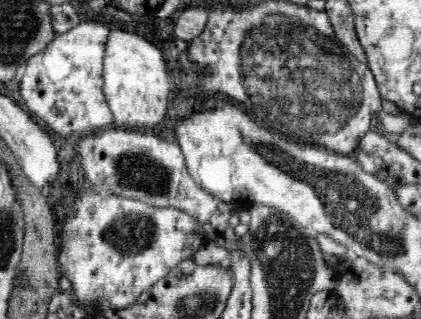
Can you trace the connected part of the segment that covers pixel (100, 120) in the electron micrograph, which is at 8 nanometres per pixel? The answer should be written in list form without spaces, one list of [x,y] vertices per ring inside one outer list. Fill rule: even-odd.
[[[81,22],[53,37],[44,51],[27,62],[21,82],[21,98],[29,111],[61,137],[75,132],[91,134],[115,126],[102,90],[105,43],[110,29],[103,23]]]

